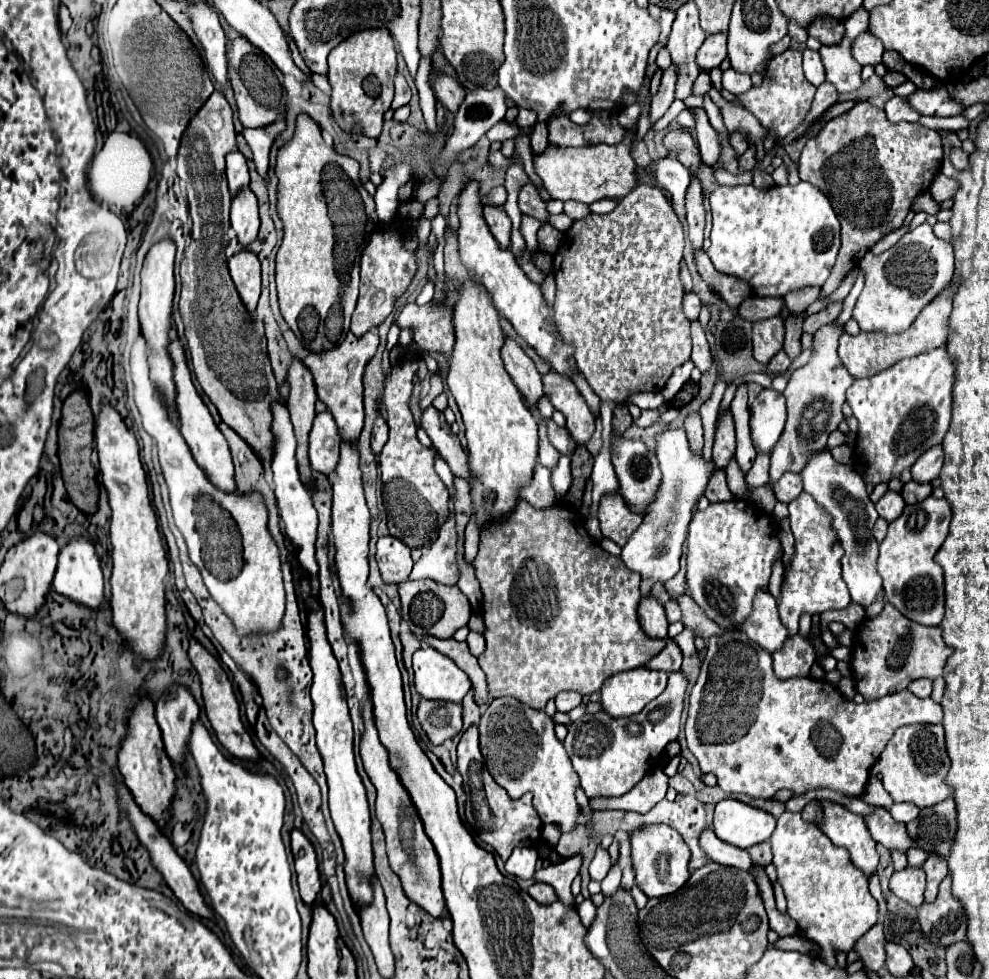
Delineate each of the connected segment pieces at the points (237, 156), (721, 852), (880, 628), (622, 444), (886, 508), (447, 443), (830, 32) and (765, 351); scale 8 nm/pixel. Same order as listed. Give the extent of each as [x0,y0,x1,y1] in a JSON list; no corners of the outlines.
[[225,151,249,195],[699,829,751,871],[851,603,953,699],[611,435,661,513],[875,491,905,523],[421,407,469,479],[807,17,845,45],[753,315,785,365]]

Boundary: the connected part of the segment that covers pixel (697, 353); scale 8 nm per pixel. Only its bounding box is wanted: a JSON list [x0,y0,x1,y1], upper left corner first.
[691,319,711,373]

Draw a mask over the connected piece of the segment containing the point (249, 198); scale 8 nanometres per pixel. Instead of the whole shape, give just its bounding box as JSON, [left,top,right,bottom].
[231,189,259,247]

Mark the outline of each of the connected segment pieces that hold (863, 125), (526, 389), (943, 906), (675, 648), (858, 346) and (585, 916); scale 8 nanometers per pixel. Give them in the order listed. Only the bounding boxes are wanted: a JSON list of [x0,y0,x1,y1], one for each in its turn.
[[799,101,943,297],[501,335,543,405],[919,877,965,947],[645,637,683,673],[839,287,953,379],[577,899,597,927]]

